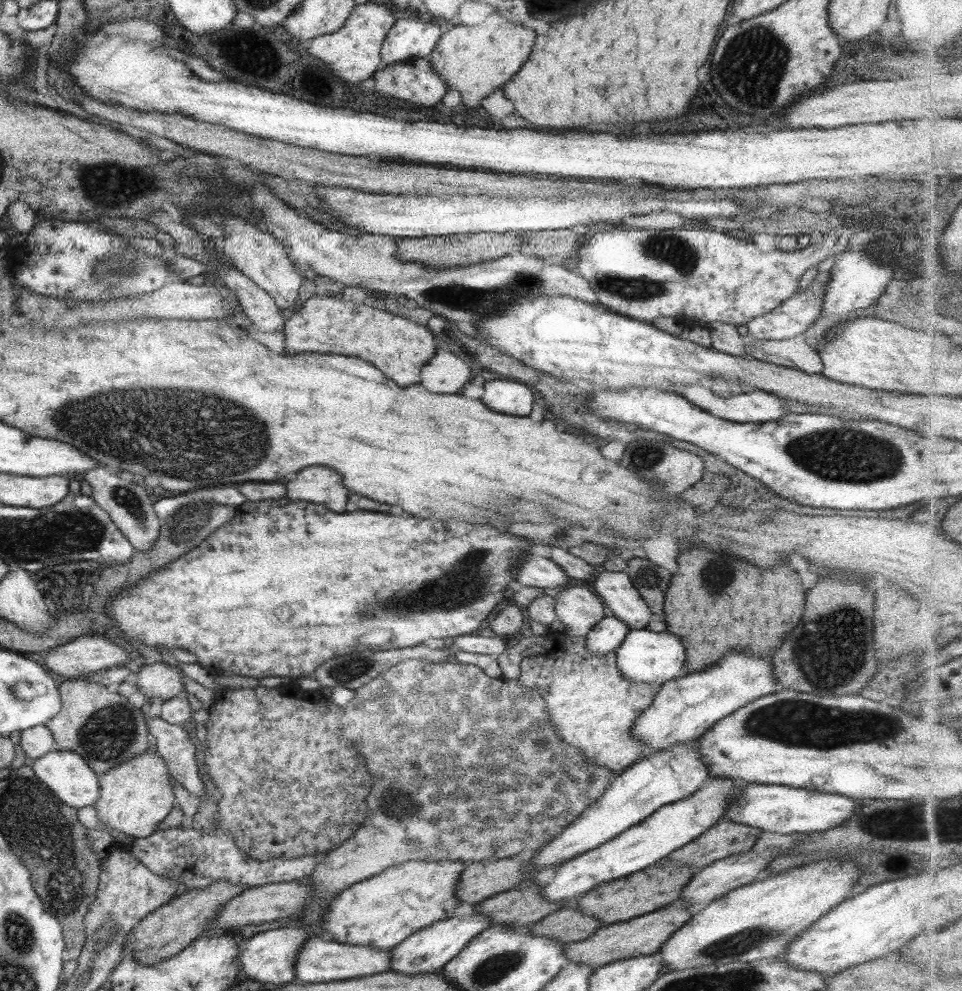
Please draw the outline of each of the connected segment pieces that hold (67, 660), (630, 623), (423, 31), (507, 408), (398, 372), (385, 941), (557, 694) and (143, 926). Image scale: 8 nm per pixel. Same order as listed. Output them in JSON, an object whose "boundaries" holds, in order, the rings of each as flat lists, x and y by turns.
{"boundaries":[[[105,634,77,636,65,644,47,649,42,657,43,664,45,664,44,668,65,679,81,679,93,673,100,673,108,668,120,666,121,662,127,662,131,659,127,649,110,641]],[[600,567,594,572,593,576,593,590,604,605,607,614,611,614,625,622,630,629,645,629,647,622,653,619,653,614,645,605,641,595,633,588,629,577,624,573,624,569,621,572,615,572,615,570,608,570,606,567,605,570,601,570]],[[407,16,393,22,379,50,379,69,407,59,428,59,437,39,442,35,436,23]],[[485,381,484,394,480,401,493,412,509,416,528,416,535,394,516,381]],[[313,295,298,310,287,315,282,329,285,356,303,352,356,357,369,362,397,386,407,388,420,383,421,367,435,355,433,333,387,310,366,306,362,302,343,301,339,296]],[[409,860,387,868,384,872,370,876,361,882,356,882,343,889,335,896,333,904,329,904,329,912,323,918,323,939,339,944,351,944,353,946,373,947,383,951,389,951,405,938,413,935,413,932,433,924,437,920,451,917,462,906,453,896,457,876,462,874,463,864,459,860,423,862]],[[548,632,544,637,545,639,543,639,541,643,533,644,521,652,520,674,517,681,519,681,519,684,541,695,545,703,545,711,547,711,547,715,549,715,549,723,553,726,553,731,561,737,561,741,573,747,577,747,577,749,581,749,581,755,585,757,585,761,588,760,589,763,593,763,599,767,605,767,609,769,609,771,613,771,613,775,615,776,623,769,626,769,630,764,634,764,644,755,645,745,643,745,639,739,633,739,633,735,631,735,631,731,629,730,631,730,631,726,633,726,633,720,635,720,645,708,650,706,651,700,653,700,653,696,655,696,655,691,651,686,647,685,647,683,635,683,629,681,629,679,625,679,625,677,621,677,621,673,619,673,619,669,617,669,617,665,615,665,615,651,611,651,605,655,593,655,593,653,589,653,589,651,585,649,585,637,567,637,564,632]],[[221,880,207,887,189,889,174,896,159,908,155,908,153,912,149,912,143,920,139,920,133,930,129,930,130,934,123,943,122,951,125,951,125,946,129,945,133,953,133,961,137,961,140,965,154,965,176,955,206,930,207,926,213,922,213,916,217,914,217,908,221,908,221,904,225,904,233,896,239,896,245,889,239,883]]]}

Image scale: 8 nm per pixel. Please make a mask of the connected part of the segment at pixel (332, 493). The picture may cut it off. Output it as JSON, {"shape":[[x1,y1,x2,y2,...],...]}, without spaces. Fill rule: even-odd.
{"shape":[[303,468,285,488,286,497,291,500,320,504,331,512,345,512,349,492,341,486,341,476,329,468]]}

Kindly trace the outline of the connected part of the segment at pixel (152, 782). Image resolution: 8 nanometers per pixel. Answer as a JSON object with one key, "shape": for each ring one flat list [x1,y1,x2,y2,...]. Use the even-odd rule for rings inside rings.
{"shape":[[146,751,101,773,97,776,99,792,93,817,101,821,105,827,133,839,150,836,174,806,169,776,163,759,157,753]]}

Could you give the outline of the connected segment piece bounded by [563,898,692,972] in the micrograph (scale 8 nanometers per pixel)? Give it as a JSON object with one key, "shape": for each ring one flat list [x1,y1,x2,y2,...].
{"shape":[[677,898,669,905,658,908,653,912,610,925,602,925,595,930,593,935,575,943,568,943,563,947,565,959,573,963,585,963,593,972,602,964,614,960,636,957,639,955,652,955,669,939,669,936,681,928,692,914,687,911,685,903]]}

